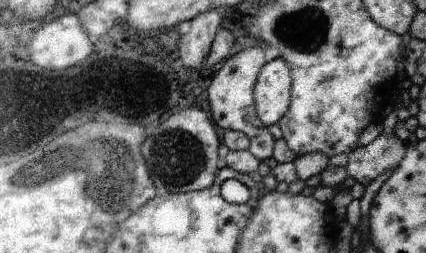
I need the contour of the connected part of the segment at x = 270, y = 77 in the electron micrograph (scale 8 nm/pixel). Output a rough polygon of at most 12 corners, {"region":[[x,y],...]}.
{"region":[[285,59],[267,63],[255,87],[261,121],[279,125],[293,103]]}

